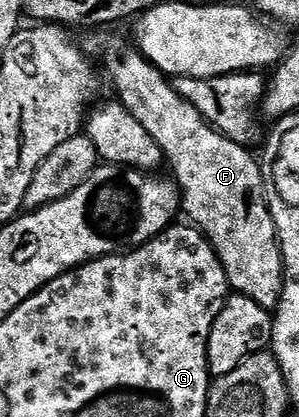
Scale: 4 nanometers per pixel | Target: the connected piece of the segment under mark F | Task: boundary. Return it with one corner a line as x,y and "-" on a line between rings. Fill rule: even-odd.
93,34
89,41
84,41
83,48
90,57
97,58
101,55
101,60
105,63
105,72
109,75
109,80
113,83
113,88
117,91
116,99
125,109
131,114
131,118
135,118
135,122
139,122
139,126
143,126
143,130
147,130
147,134
151,134
151,138
155,138
155,142
159,142
159,150
163,157
164,163
169,164
172,179
175,181
181,194
181,207
184,215
189,215
188,219
191,221
192,227
198,228
199,231
209,239
209,245
217,252
217,256
221,259
223,270
229,279
230,289
236,295
246,296
251,298
251,302
257,302
259,306
267,309
274,309
281,297
281,287
283,286
283,262
281,261
281,247
277,241
277,231
275,230
275,222
269,213
269,206
265,203
265,190
261,182
261,166
256,155
252,156
250,149
243,144
237,144
234,140
227,139
223,134
219,134
205,121
203,116
199,114
199,110
195,110
195,106
191,106
191,102
185,101
173,89
170,77
166,76
164,72
160,72
152,62
145,56
141,55
140,51
132,43
124,44
121,40
116,40
113,36
101,36
105,34

